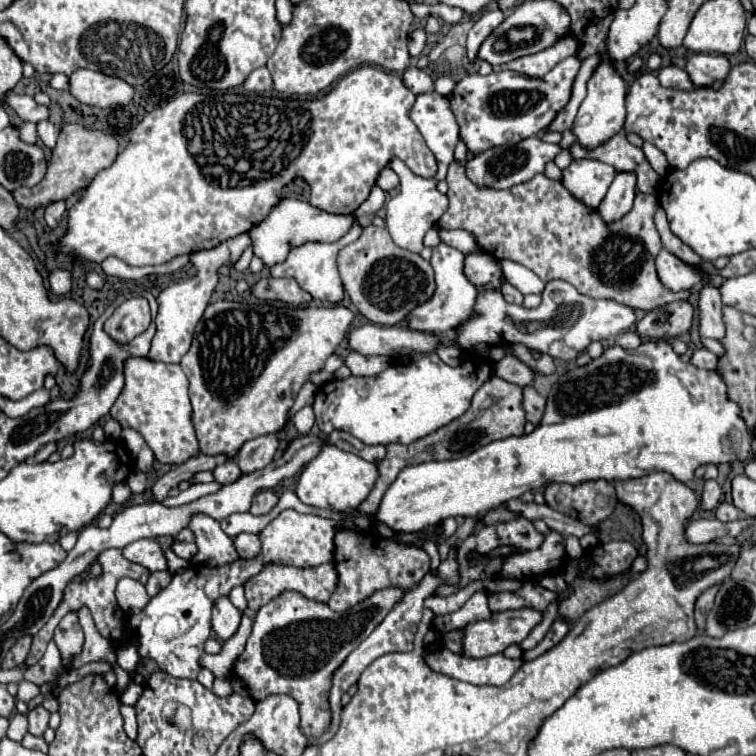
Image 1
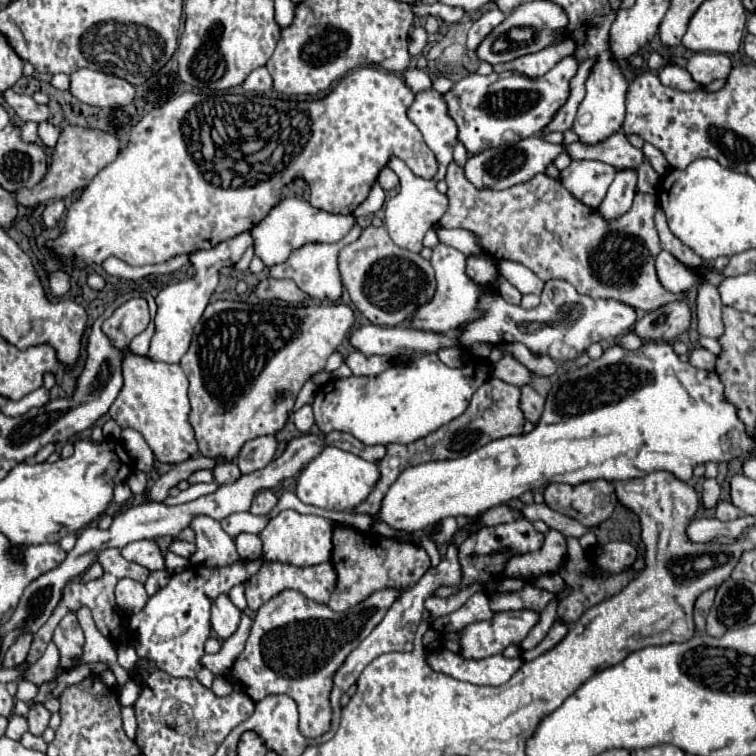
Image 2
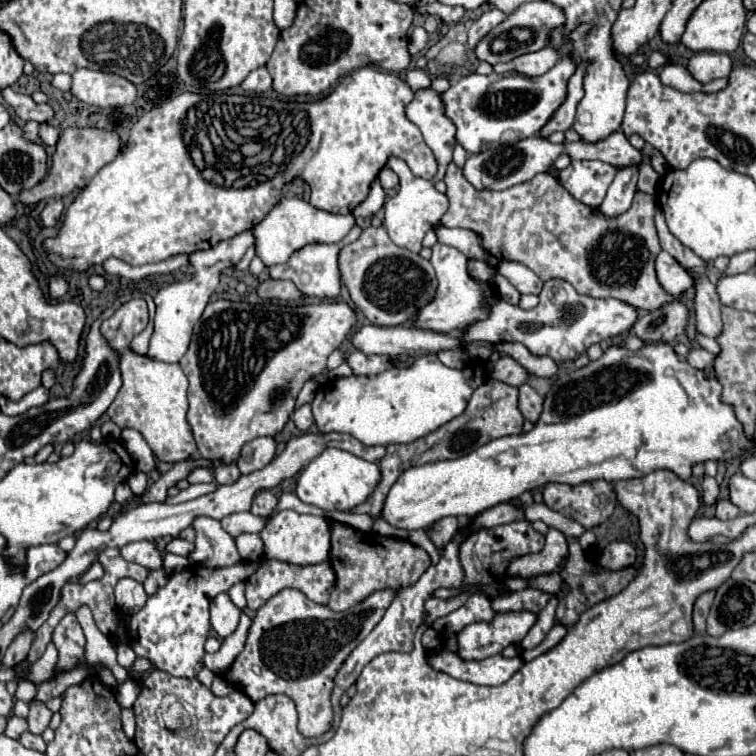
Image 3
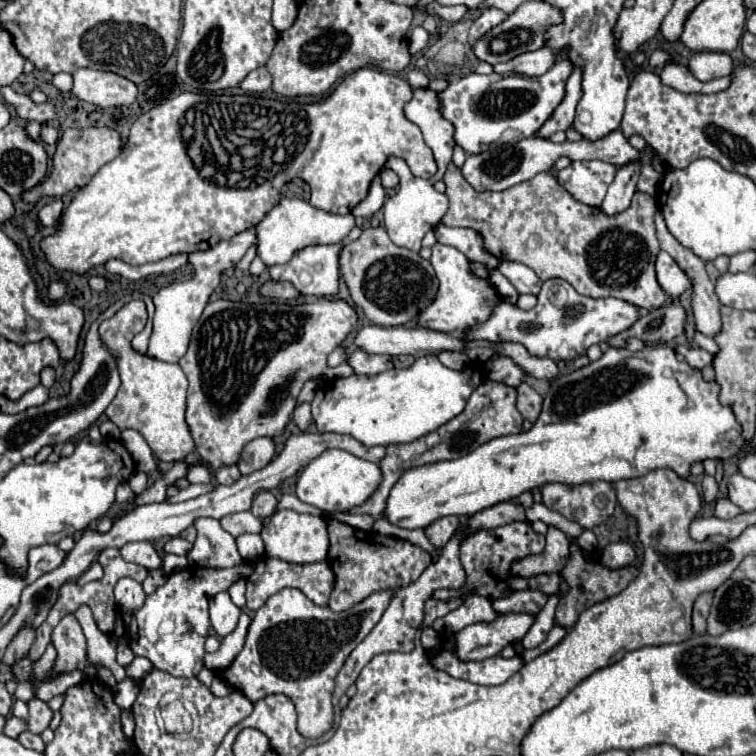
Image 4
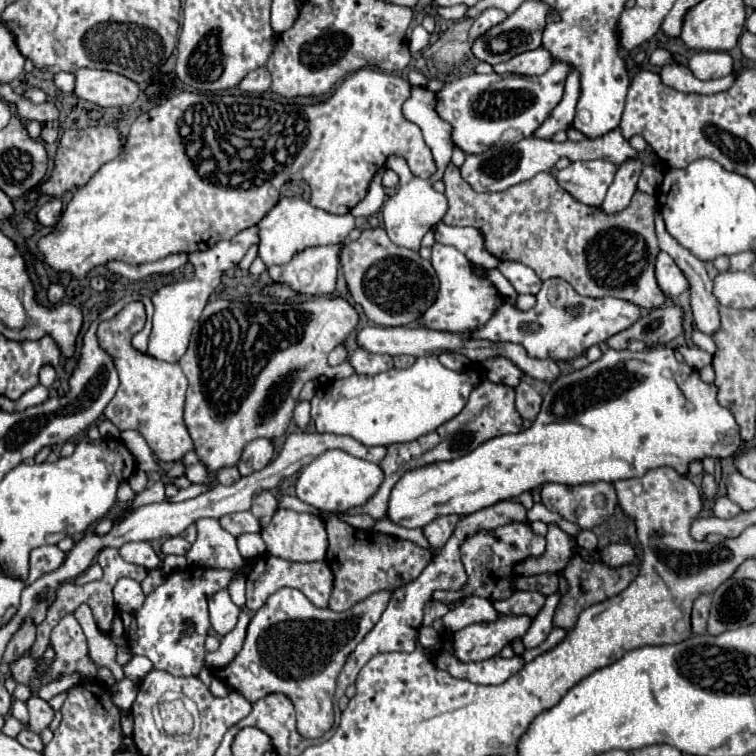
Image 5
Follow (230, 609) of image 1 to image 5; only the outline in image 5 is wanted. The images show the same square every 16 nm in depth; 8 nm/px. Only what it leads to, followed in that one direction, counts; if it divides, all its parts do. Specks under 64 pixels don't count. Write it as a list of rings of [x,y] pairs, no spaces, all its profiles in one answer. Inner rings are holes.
[[[222,590],[222,592],[214,594],[208,600],[208,608],[210,608],[210,624],[212,624],[214,632],[220,636],[226,636],[228,632],[232,632],[232,628],[236,626],[240,608],[230,600],[228,592]]]

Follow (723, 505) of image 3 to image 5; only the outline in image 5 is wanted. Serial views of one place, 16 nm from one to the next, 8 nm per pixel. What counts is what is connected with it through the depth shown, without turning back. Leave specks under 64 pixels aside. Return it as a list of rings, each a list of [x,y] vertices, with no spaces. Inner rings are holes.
[[[716,498],[716,504],[714,504],[714,516],[716,518],[732,518],[740,512],[742,512],[742,508],[738,508],[738,504],[734,504],[732,500]]]

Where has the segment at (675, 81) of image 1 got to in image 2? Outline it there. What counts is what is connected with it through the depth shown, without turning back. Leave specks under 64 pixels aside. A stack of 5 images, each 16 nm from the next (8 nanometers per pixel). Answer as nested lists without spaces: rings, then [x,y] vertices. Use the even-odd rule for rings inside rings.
[[[664,66],[664,68],[660,68],[658,78],[668,88],[676,88],[676,90],[684,90],[684,92],[690,92],[690,90],[696,88],[696,84],[688,76],[688,72],[684,68],[678,68],[678,66]]]

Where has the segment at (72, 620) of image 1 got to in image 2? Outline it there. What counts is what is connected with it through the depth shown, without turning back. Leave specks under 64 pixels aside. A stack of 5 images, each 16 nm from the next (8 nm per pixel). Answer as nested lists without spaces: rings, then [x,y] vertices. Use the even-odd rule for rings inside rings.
[[[74,612],[66,614],[60,620],[60,624],[54,630],[54,636],[56,636],[54,644],[60,650],[60,664],[64,670],[70,670],[74,664],[74,658],[82,654],[82,646],[84,646],[84,634]]]

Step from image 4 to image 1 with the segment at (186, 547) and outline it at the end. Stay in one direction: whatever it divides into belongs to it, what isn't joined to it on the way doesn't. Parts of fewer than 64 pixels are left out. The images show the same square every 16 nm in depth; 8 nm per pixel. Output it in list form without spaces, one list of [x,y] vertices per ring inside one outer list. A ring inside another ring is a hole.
[[[174,542],[172,550],[176,556],[184,558],[186,562],[192,562],[192,556],[196,556],[196,544],[186,544],[186,542]]]

